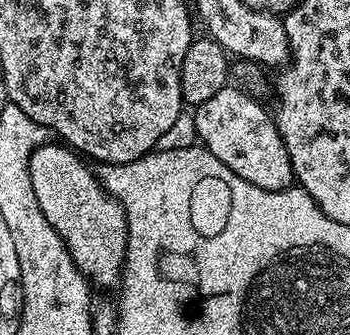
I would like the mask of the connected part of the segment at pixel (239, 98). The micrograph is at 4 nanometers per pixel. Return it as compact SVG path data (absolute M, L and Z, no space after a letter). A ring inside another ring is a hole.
M228 87L217 91L213 99L194 106L195 136L229 171L241 179L269 191L292 188L295 172L289 151L281 139L275 118L258 97L251 96L242 87Z

